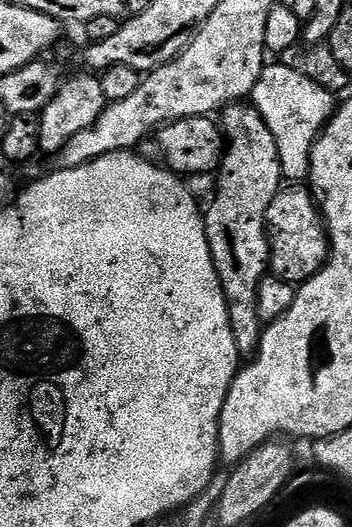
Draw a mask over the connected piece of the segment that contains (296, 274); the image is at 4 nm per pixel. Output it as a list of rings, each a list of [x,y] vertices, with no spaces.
[[[284,187],[270,203],[264,216],[268,230],[271,276],[299,286],[309,281],[328,260],[330,246],[324,219],[311,192],[304,187]]]

